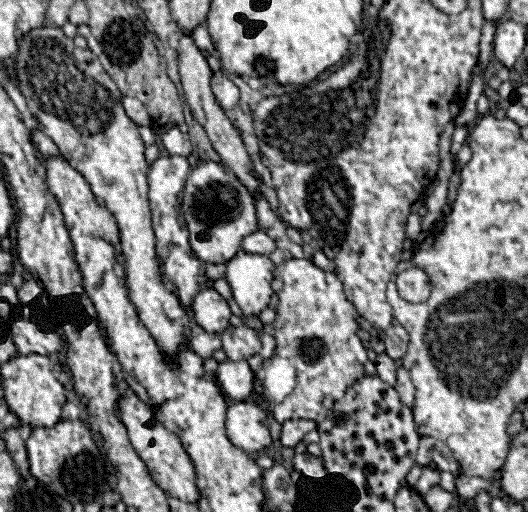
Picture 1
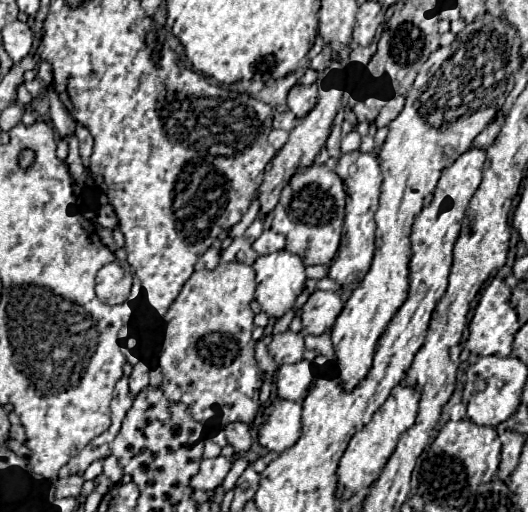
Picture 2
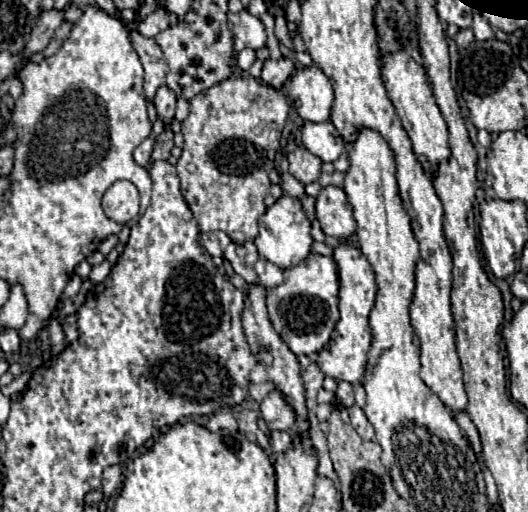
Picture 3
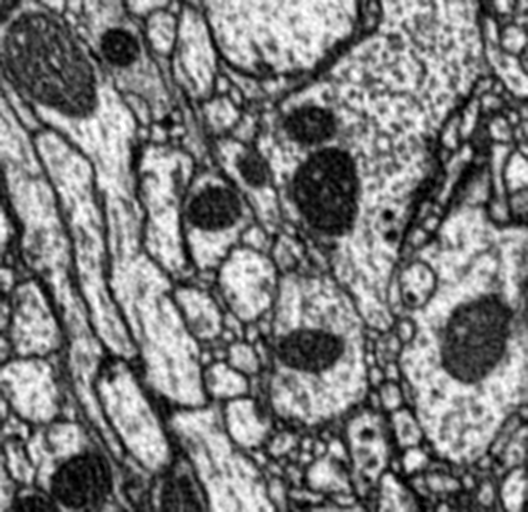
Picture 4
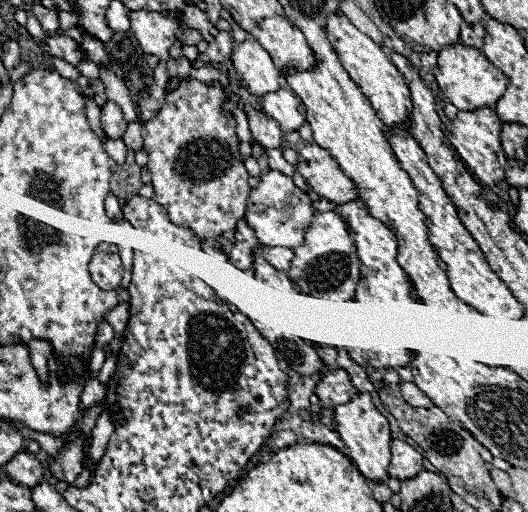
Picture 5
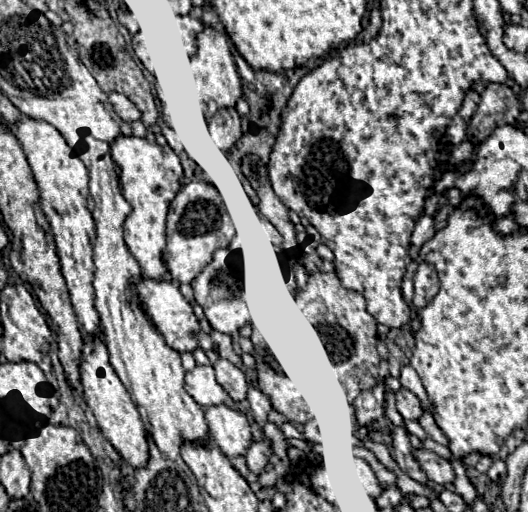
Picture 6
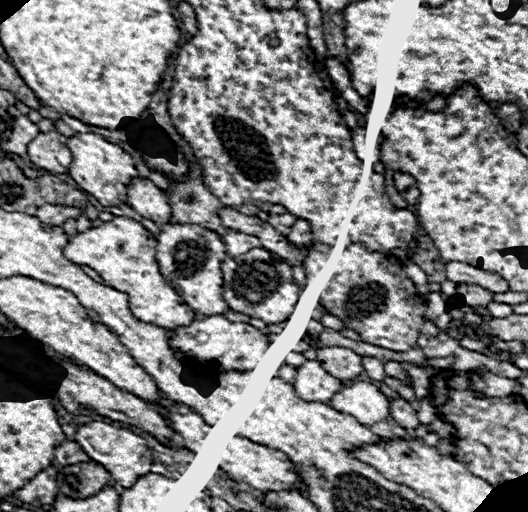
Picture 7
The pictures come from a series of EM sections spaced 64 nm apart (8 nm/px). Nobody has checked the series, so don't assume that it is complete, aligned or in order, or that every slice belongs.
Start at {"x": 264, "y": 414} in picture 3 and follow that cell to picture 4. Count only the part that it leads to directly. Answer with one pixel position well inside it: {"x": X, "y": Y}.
{"x": 220, "y": 115}

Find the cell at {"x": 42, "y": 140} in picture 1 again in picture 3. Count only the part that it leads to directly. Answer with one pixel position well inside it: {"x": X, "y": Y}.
{"x": 470, "y": 432}

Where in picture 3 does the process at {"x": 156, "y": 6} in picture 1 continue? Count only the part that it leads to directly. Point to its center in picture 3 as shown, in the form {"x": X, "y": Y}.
{"x": 323, "y": 506}

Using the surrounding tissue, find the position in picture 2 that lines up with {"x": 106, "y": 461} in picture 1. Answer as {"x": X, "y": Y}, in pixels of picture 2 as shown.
{"x": 421, "y": 461}

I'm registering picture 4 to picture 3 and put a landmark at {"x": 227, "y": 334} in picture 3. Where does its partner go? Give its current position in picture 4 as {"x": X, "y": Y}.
{"x": 286, "y": 173}

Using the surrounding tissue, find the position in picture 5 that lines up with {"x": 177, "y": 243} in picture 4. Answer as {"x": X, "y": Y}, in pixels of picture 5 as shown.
{"x": 356, "y": 235}

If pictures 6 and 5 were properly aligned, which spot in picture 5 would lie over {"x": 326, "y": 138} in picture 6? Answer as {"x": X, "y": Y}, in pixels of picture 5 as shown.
{"x": 225, "y": 397}

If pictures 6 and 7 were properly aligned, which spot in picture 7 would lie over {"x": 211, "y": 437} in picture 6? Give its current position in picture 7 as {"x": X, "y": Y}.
{"x": 354, "y": 421}

